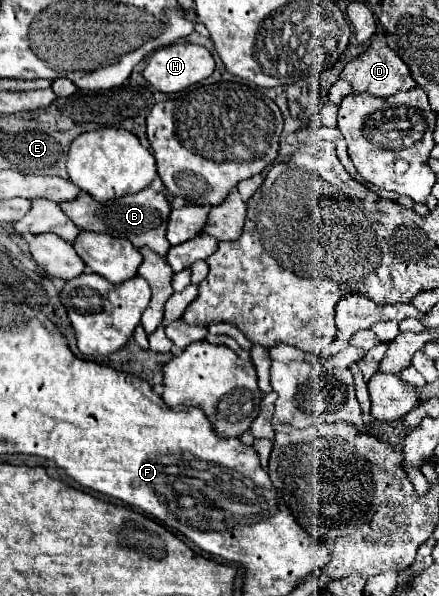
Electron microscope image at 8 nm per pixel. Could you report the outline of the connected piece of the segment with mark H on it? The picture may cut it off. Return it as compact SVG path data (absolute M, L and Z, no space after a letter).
M170 44L170 46L164 46L164 48L158 48L154 50L150 56L148 56L148 66L144 68L142 76L146 78L146 82L150 82L156 90L160 92L166 92L166 94L172 94L172 92L180 92L196 82L202 82L204 78L208 78L210 74L214 72L214 60L212 60L212 54L204 48L204 46L198 46L198 44Z

